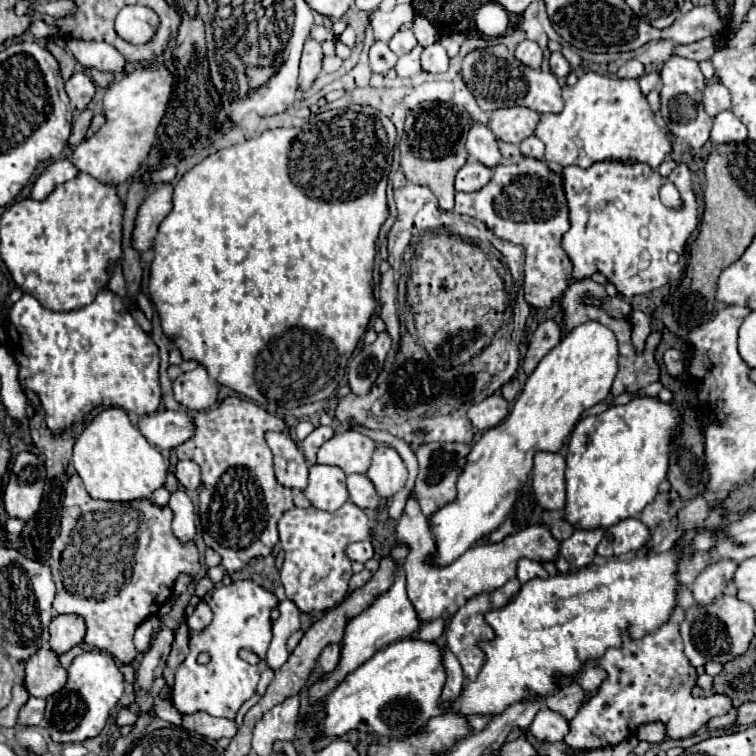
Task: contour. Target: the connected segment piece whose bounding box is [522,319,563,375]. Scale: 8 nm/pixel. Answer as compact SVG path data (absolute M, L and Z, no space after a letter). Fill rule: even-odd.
M548 319L542 325L538 325L538 329L532 333L532 339L530 339L524 363L522 363L522 369L526 375L530 375L536 369L540 359L562 339L562 336L561 325L553 319Z

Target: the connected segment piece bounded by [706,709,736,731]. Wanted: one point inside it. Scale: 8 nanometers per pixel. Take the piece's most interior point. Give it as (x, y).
(718, 722)

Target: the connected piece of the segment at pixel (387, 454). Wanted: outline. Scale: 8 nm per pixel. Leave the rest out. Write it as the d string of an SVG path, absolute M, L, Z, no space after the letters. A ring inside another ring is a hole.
M378 445L372 455L372 465L366 477L374 483L380 497L396 495L408 479L408 471L400 459L400 455L386 445Z

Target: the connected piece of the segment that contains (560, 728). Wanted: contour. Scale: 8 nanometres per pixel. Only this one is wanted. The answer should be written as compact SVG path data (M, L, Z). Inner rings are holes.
M542 707L536 713L530 731L540 741L562 741L570 731L570 721L564 715L550 711L548 707Z

